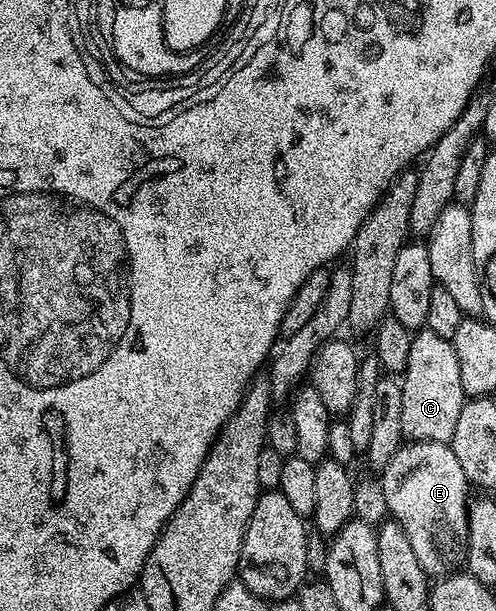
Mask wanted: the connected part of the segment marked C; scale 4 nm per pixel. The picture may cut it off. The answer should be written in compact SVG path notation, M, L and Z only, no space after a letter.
M430 330L420 331L411 341L411 354L401 387L401 426L404 437L411 442L450 442L459 425L465 403L465 393L461 386L461 362L457 360L454 343L448 337L438 336Z

